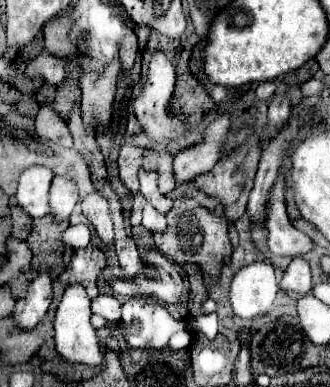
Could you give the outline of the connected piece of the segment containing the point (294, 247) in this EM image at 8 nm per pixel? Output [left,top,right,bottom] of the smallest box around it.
[265,176,313,258]

